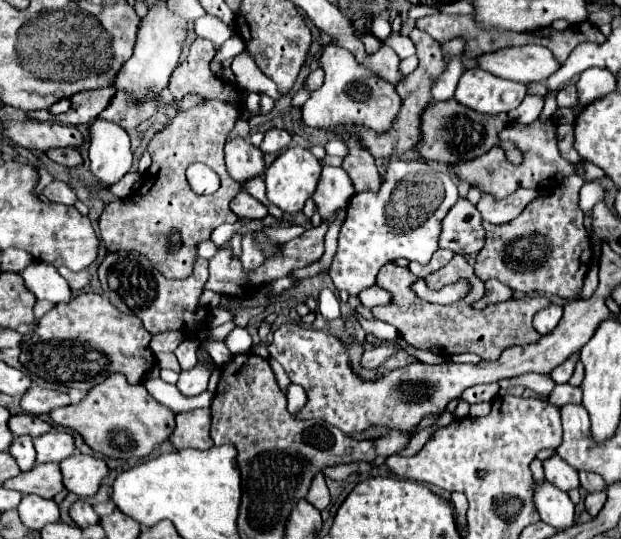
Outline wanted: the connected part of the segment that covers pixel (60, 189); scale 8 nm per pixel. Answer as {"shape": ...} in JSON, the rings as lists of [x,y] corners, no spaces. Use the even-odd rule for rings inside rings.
{"shape":[[[54,179],[46,189],[42,189],[42,197],[52,203],[62,203],[62,205],[74,205],[76,203],[76,193],[72,191],[70,185],[64,181]]]}

